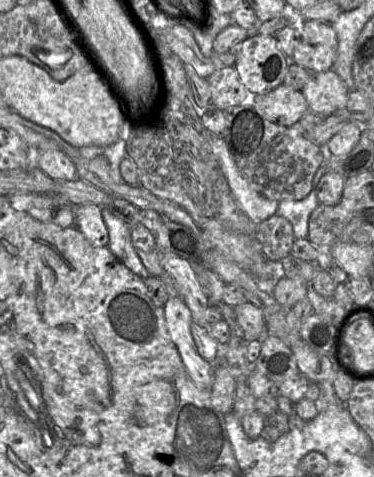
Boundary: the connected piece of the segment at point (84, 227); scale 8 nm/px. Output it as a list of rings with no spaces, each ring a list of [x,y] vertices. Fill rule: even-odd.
[[[94,204],[76,206],[75,227],[95,247],[106,247],[109,233],[103,220],[102,207]]]

